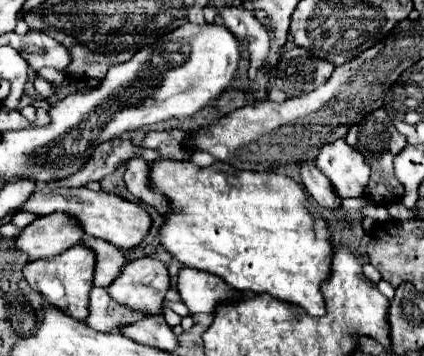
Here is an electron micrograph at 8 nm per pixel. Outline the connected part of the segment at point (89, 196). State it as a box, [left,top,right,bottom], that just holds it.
[22,187,152,249]

